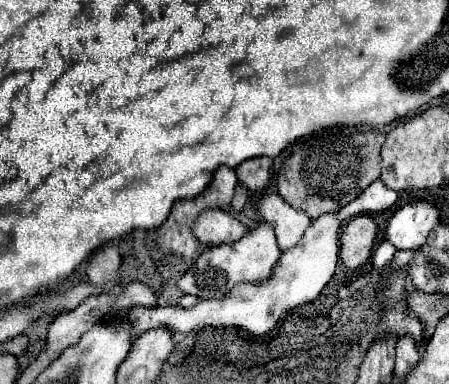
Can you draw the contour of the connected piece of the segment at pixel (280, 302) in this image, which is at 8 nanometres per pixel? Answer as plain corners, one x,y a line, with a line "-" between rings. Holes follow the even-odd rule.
327,212
319,216
317,220
311,222
307,228
305,236
299,240
297,246
285,250
275,264
271,278
265,282
255,282
255,284
237,284
227,296
219,300
199,300
191,308
181,308
181,306
131,306
127,310
113,308
103,322
111,328
117,328
119,324
131,324
133,336
141,336
143,332
151,328
165,326
171,332
193,332
205,326
239,326
249,330
251,334
263,334
263,318
265,316
281,316
287,310
307,304
319,296
319,292
325,288
325,284
331,280
337,258
339,258
339,230
343,224
339,224
337,212
-
321,282
321,286
319,286

